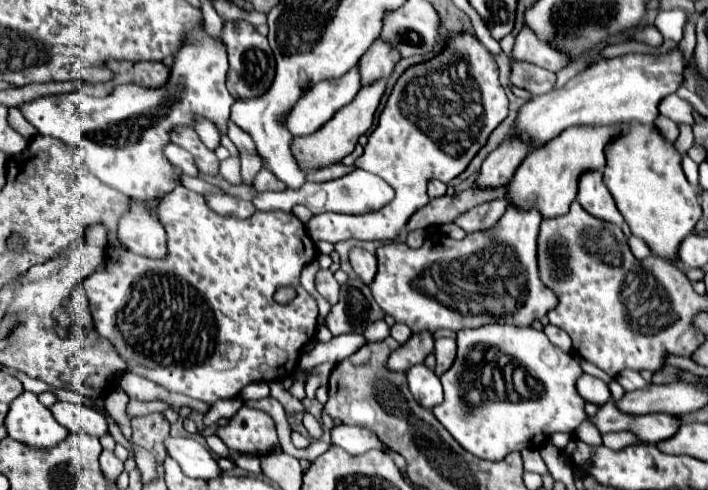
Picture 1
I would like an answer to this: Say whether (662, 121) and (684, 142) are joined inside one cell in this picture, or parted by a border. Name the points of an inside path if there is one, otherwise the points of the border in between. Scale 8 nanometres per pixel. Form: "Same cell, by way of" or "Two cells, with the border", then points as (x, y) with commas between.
Two cells, with the border (674, 143), (680, 135), (679, 125)

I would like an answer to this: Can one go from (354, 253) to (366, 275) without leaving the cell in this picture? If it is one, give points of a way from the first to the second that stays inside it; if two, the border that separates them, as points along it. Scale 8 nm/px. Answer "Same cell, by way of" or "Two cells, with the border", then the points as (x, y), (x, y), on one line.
Same cell, by way of (363, 264)

